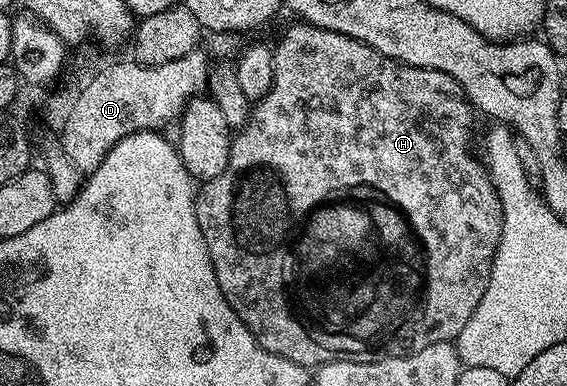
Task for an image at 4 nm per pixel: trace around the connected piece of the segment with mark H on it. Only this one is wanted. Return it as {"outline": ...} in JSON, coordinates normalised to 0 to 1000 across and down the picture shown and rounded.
{"outline":[[[524,60],[508,65],[499,78],[490,114],[481,117],[483,158],[480,161],[480,181],[483,189],[480,192],[480,223],[443,277],[441,301],[434,308],[434,319],[418,334],[416,350],[407,360],[402,425],[395,430],[395,440],[388,451],[381,451],[381,461],[362,469],[347,490],[342,510],[346,575],[353,575],[353,606],[360,606],[360,627],[367,637],[367,658],[381,710],[381,731],[388,731],[388,751],[395,762],[402,793],[409,793],[409,803],[416,803],[423,834],[430,834],[430,845],[437,845],[437,855],[451,876],[451,886],[459,886],[459,896],[466,896],[466,907],[473,907],[480,917],[494,917],[494,927],[508,927],[524,943],[559,948],[577,943],[587,933],[656,938],[658,933],[675,933],[679,922],[714,922],[718,912],[732,912],[748,896],[762,896],[778,881],[799,883],[811,865],[811,855],[818,855],[825,824],[832,824],[832,813],[854,762],[857,731],[864,718],[864,681],[871,674],[871,650],[882,627],[882,596],[885,593],[885,536],[864,459],[857,451],[857,427],[845,407],[841,415],[840,407],[829,404],[829,329],[836,321],[836,301],[840,303],[838,282],[824,259],[822,246],[815,241],[815,225],[797,199],[776,181],[720,171],[670,140],[638,104],[614,98],[607,88],[586,78],[559,73],[556,62]]]}

